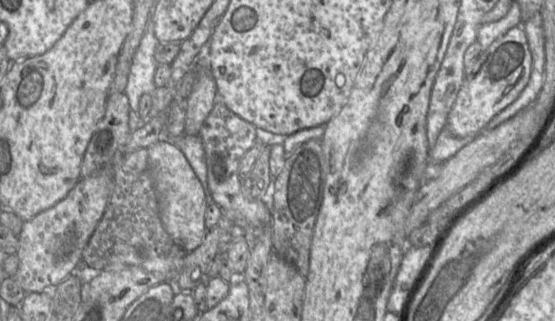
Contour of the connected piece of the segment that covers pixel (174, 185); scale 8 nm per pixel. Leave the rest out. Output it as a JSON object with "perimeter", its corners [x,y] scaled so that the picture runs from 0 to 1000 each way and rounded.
{"perimeter":[[[285,439],[267,461],[267,511],[288,639],[290,692],[310,748],[337,788],[355,776],[377,717],[369,704],[375,642],[366,579],[330,474],[315,452]]]}

